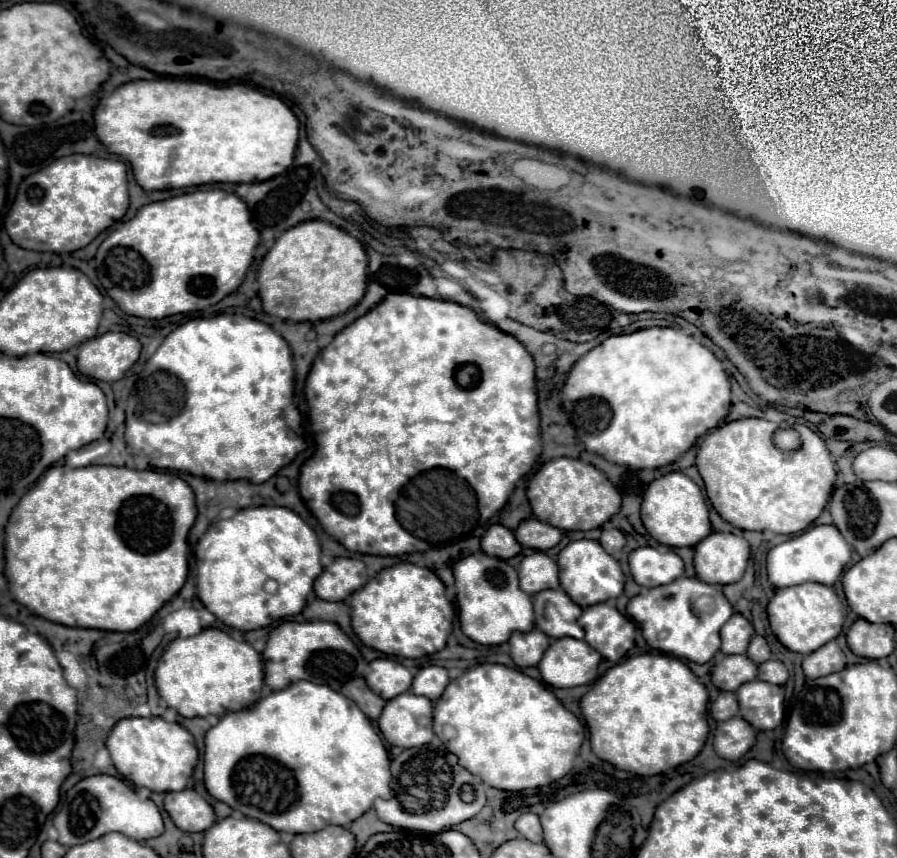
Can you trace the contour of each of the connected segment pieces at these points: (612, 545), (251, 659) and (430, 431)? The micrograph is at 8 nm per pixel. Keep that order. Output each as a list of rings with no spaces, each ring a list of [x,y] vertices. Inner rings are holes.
[[[608,526],[608,528],[602,530],[600,544],[602,544],[602,548],[604,548],[608,554],[614,554],[614,552],[618,552],[618,550],[624,548],[626,540],[624,540],[624,534],[622,534],[618,528]]]
[[[206,628],[196,636],[172,640],[156,668],[158,694],[164,698],[164,702],[170,708],[174,708],[184,718],[196,718],[196,716],[204,718],[208,714],[224,716],[228,712],[238,712],[238,710],[250,708],[260,700],[262,686],[264,686],[262,656],[248,642],[238,642],[230,634],[226,634],[218,628]]]
[[[388,294],[368,314],[364,314],[362,318],[358,318],[356,322],[346,326],[342,332],[338,332],[334,336],[334,340],[316,356],[312,370],[306,378],[306,400],[310,406],[310,426],[314,432],[316,452],[302,466],[304,472],[300,470],[298,490],[312,515],[316,516],[318,522],[322,524],[322,528],[330,536],[334,536],[340,544],[344,544],[350,552],[378,554],[378,556],[402,556],[402,554],[410,554],[410,552],[425,552],[430,546],[454,544],[454,542],[468,538],[470,530],[466,530],[466,526],[458,526],[458,522],[454,522],[454,514],[446,514],[446,510],[438,510],[438,494],[434,494],[434,478],[430,478],[430,470],[426,470],[426,466],[446,466],[448,470],[454,470],[454,474],[464,478],[476,490],[478,502],[482,502],[482,514],[486,514],[486,520],[488,520],[508,502],[516,482],[532,470],[534,462],[540,456],[538,452],[542,450],[542,442],[538,446],[540,414],[538,414],[538,396],[536,396],[532,356],[526,352],[526,348],[514,336],[500,332],[494,324],[482,322],[472,308],[462,306],[458,302],[412,296],[412,294]],[[394,498],[398,498],[398,502],[396,502],[398,520],[394,514]]]

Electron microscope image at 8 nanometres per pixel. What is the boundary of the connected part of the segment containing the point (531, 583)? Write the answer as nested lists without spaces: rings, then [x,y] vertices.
[[[544,552],[530,554],[520,564],[520,586],[526,594],[536,594],[548,588],[560,588],[558,564]]]

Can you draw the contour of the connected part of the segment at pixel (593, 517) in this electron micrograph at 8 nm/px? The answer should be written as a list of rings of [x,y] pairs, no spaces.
[[[554,458],[546,462],[528,484],[528,500],[538,520],[560,530],[594,530],[618,510],[622,496],[604,472],[578,458]]]

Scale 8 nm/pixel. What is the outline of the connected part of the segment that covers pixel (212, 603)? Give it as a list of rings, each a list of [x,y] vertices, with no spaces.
[[[260,506],[238,510],[230,520],[218,520],[196,546],[198,598],[226,626],[236,630],[256,630],[272,626],[276,620],[302,612],[314,580],[322,574],[320,542],[316,532],[290,508]]]

